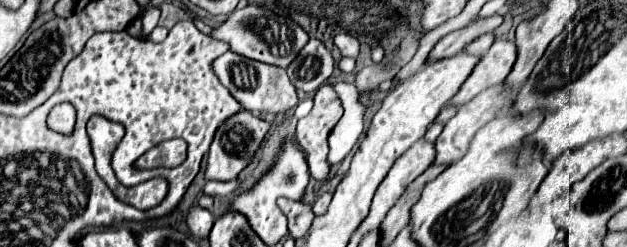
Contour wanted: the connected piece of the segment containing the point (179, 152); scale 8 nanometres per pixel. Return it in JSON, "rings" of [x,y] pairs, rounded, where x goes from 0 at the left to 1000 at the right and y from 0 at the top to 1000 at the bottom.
{"rings":[[[266,567],[254,591],[244,591],[222,640],[222,680],[279,680],[298,632],[298,583],[292,567]]]}

